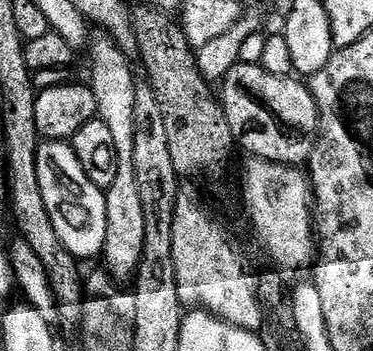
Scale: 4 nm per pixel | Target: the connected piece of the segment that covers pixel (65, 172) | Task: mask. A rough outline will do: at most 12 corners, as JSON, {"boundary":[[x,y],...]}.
{"boundary":[[69,141],[38,150],[44,207],[64,248],[97,259],[106,195]]}

